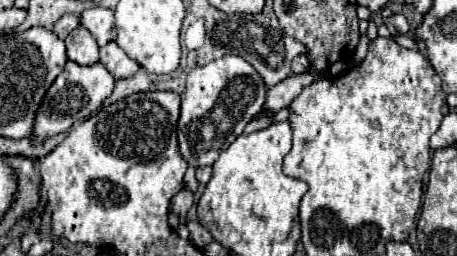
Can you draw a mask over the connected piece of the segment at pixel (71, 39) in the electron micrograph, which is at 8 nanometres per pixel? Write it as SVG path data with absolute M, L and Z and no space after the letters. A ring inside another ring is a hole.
M83 26L71 30L71 34L65 38L65 48L67 58L77 62L79 66L91 66L99 60L99 46L89 30L85 30Z

